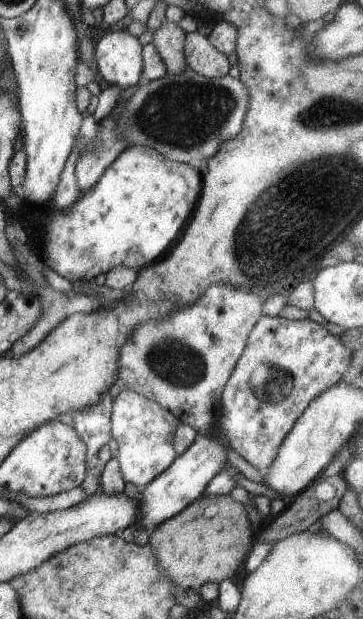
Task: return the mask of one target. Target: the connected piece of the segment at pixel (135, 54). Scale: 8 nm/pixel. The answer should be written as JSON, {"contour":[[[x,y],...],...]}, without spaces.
{"contour":[[[128,30],[111,31],[96,38],[95,65],[105,86],[121,89],[135,87],[142,81],[143,45]]]}

